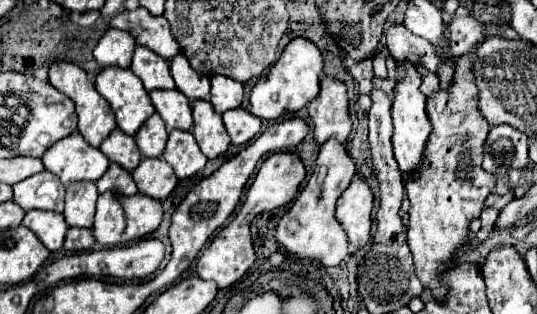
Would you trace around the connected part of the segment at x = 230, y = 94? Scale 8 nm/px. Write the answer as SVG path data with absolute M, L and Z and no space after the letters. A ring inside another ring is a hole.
M212 76L212 92L210 92L210 104L218 114L224 114L226 110L238 108L242 104L242 84L228 78L228 76Z

